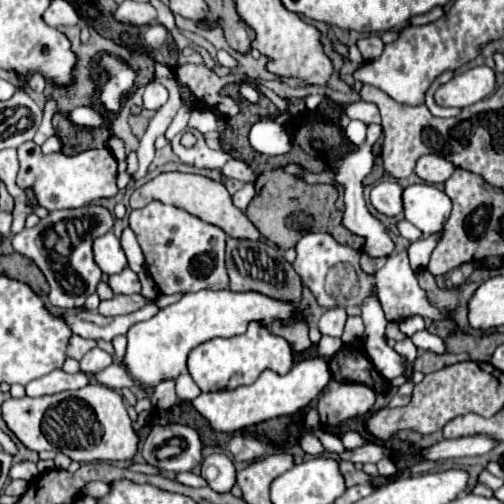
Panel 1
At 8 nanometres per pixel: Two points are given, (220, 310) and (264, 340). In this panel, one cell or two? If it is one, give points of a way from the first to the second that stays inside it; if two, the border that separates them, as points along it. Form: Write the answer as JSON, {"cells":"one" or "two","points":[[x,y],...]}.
{"cells":"two","points":[[187,370],[188,355],[198,345],[216,337],[230,338],[241,335],[247,331],[248,325],[251,322],[258,322],[262,327],[269,328]]}

